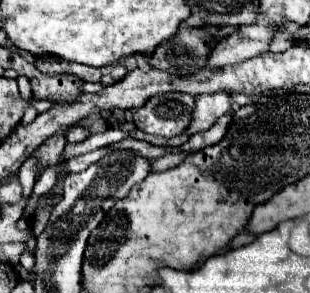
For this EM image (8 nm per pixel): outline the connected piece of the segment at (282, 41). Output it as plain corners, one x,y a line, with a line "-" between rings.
276,31
270,43
270,52
282,53
294,45
294,39
289,34

